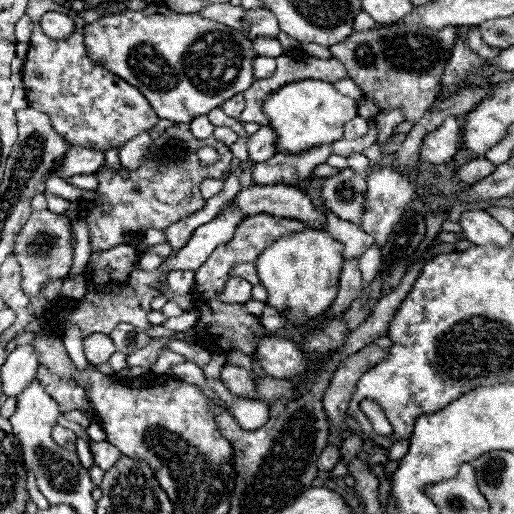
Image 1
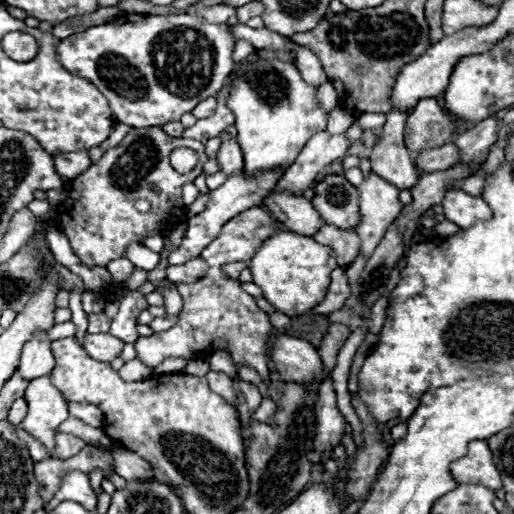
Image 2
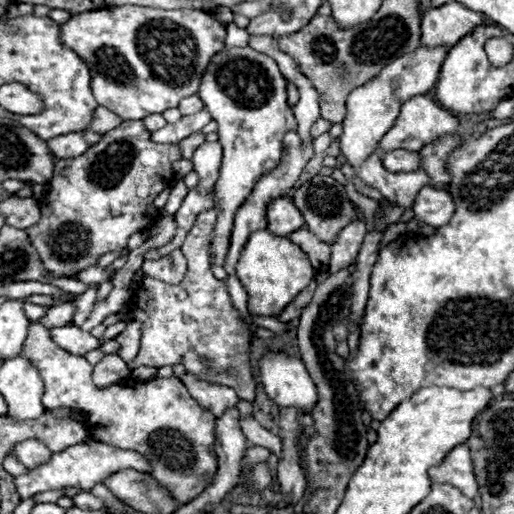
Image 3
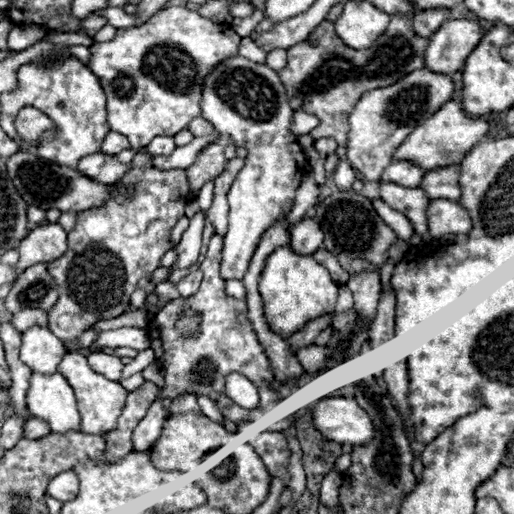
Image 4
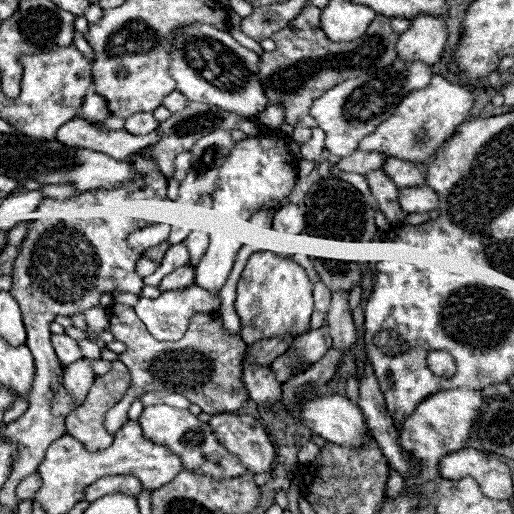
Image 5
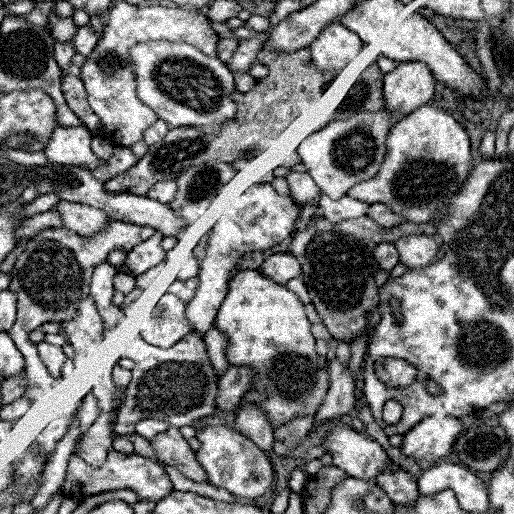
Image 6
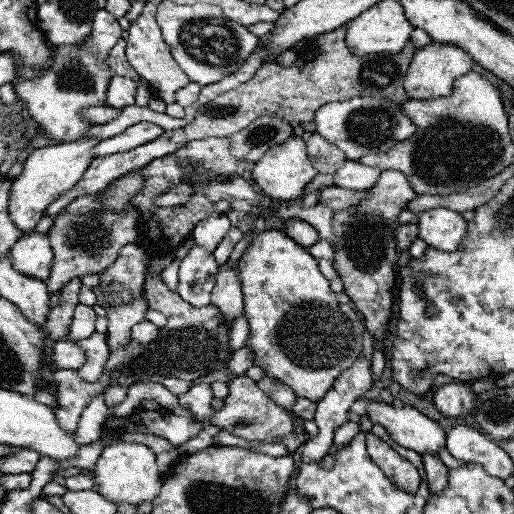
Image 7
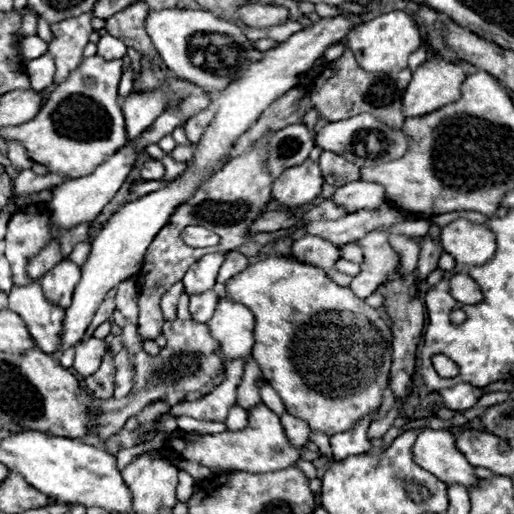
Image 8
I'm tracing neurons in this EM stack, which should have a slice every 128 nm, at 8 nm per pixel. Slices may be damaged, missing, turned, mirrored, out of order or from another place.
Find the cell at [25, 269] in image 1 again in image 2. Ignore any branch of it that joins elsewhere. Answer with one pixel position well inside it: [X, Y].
[0, 362]

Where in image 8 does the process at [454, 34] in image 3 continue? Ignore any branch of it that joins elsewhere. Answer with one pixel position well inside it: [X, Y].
[439, 82]

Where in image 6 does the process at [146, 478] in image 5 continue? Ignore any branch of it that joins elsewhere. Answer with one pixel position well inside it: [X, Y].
[121, 472]

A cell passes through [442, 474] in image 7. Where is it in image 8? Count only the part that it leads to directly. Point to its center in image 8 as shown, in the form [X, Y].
[459, 506]

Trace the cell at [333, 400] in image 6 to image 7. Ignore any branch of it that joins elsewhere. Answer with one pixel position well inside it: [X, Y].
[332, 415]

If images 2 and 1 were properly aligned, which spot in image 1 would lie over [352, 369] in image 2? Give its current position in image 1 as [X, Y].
[353, 384]

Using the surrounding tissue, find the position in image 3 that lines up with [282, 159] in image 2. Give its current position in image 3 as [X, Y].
[264, 152]

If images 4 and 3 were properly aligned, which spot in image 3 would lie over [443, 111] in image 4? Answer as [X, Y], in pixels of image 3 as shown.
[426, 101]

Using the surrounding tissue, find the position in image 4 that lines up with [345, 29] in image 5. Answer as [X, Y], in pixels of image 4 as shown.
[361, 42]

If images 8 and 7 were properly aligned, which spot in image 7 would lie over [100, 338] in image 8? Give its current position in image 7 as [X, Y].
[82, 306]

